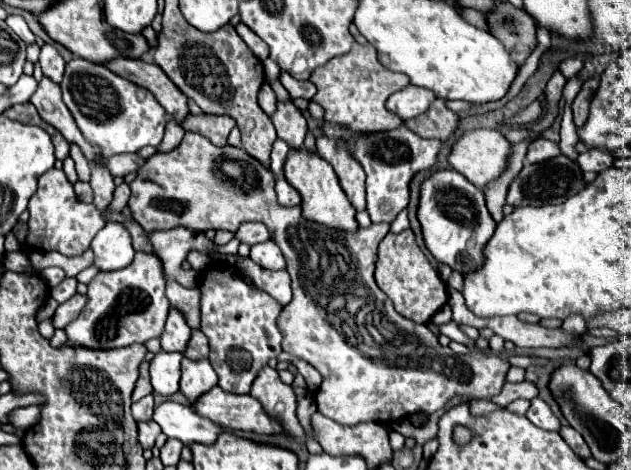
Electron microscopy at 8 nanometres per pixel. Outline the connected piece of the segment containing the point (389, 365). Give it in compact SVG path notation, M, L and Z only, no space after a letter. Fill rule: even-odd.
M186 133L182 143L170 151L170 153L154 153L150 159L146 159L146 163L142 165L142 169L138 171L136 179L130 183L130 189L132 189L132 195L130 195L130 201L128 201L128 209L132 213L132 217L144 227L144 231L166 231L166 229L174 229L174 227L188 227L192 231L208 231L208 229L226 229L226 231L236 231L240 227L240 223L246 223L246 221L260 221L264 225L270 227L272 235L274 235L274 241L278 243L278 247L282 249L284 257L288 259L288 273L292 277L292 301L282 307L280 315L278 315L278 329L282 331L284 339L282 339L282 349L308 361L312 367L316 367L324 381L320 385L320 389L316 391L314 395L314 401L318 405L318 411L330 419L334 419L336 423L342 423L342 425L356 425L360 421L376 421L376 423L388 423L388 421L398 421L406 415L412 415L412 413L418 413L418 411L424 411L424 413L434 413L438 411L440 407L444 407L448 403L448 399L452 399L454 395L472 395L474 399L490 399L494 395L500 393L502 385L504 385L504 377L506 377L506 371L510 369L508 361L496 357L496 355L488 355L484 351L470 351L470 353L464 353L464 355L458 355L454 353L450 347L442 347L438 343L438 337L426 327L426 325L420 325L420 323L414 323L406 317L402 317L392 301L388 299L388 295L384 291L380 291L376 287L376 281L374 281L374 263L376 263L376 247L378 243L384 239L384 235L388 233L390 225L386 223L378 223L378 225L370 225L366 229L356 229L354 233L346 233L346 231L340 231L340 229L332 229L332 227L326 227L326 225L318 225L314 221L308 221L302 217L302 207L296 205L296 207L282 207L278 205L276 201L276 191L274 191L274 175L270 169L262 167L256 159L252 159L244 149L238 149L238 147L214 147L206 137L198 135L198 133ZM222 161L238 161L242 171L244 171L244 189L236 187L232 177L228 177L222 169Z

